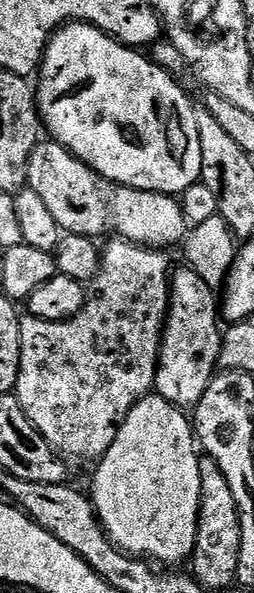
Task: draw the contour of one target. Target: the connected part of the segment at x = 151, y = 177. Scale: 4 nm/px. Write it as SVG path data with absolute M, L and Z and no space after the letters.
M74 21L60 26L52 34L52 39L48 42L48 50L45 51L44 59L40 62L38 70L40 85L38 81L35 90L36 105L40 108L40 120L43 128L47 132L48 129L52 132L49 134L58 144L64 145L75 157L80 158L95 173L99 173L100 176L111 181L112 184L128 185L131 189L141 189L142 191L158 191L159 193L181 195L180 193L186 192L192 184L197 184L200 181L200 172L202 171L202 143L198 143L197 106L192 105L191 99L184 94L183 87L176 82L179 80L169 70L156 65L145 54L143 57L140 53L143 52L124 45L120 41L115 41L114 38L106 36L100 29L95 29L92 25L85 25L82 21Z

